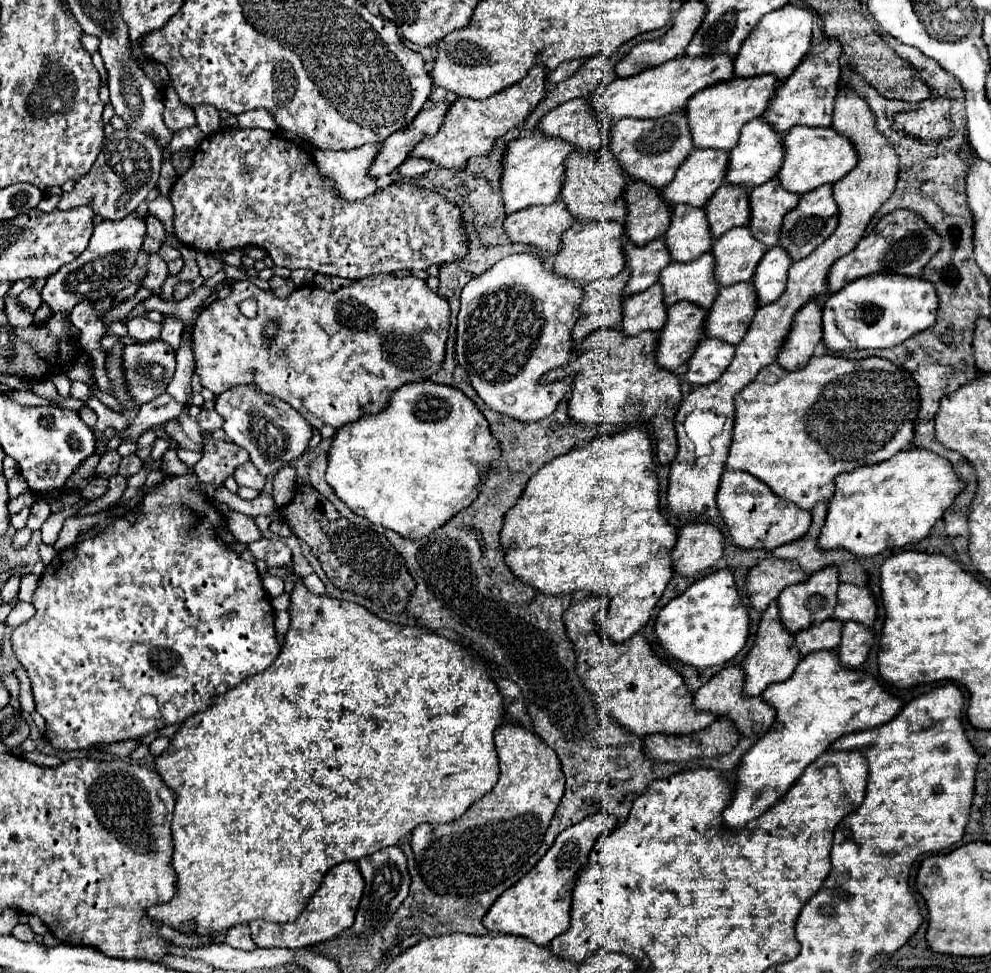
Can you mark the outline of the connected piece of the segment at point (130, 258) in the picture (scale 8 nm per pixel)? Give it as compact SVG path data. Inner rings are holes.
M133 212L123 220L103 220L99 226L95 226L87 250L81 256L77 256L71 264L59 268L59 272L55 272L55 276L51 276L45 288L41 290L41 298L49 304L51 312L71 312L73 306L79 304L83 298L99 300L111 296L115 284L121 278L125 278L135 264L135 258L147 236L145 218L147 216L139 216L137 212ZM85 282L91 284L89 292L81 292L81 284Z

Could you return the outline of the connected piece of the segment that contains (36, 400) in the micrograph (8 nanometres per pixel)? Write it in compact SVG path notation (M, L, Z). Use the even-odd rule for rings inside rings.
M15 390L13 394L9 394L13 400L19 400L21 404L29 404L29 406L53 406L55 402L45 400L41 396L35 396L31 390Z

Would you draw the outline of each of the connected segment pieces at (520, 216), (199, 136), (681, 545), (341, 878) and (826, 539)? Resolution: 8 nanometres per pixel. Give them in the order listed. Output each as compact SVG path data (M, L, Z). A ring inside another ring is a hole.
M557 200L549 206L535 206L509 214L505 220L505 230L511 242L541 246L543 250L555 254L563 246L563 232L571 228L573 222L575 216L571 216L565 202Z
M198 126L185 128L179 130L179 132L173 132L173 138L171 138L171 144L163 151L163 158L168 157L172 151L179 152L183 148L197 148L201 144L201 140L206 138L206 135L199 130Z
M689 522L681 528L673 548L675 570L683 576L695 576L713 566L723 556L725 538L709 522Z
M341 862L325 874L319 890L309 898L309 902L305 904L303 912L299 914L299 918L295 922L275 924L275 922L265 922L265 920L253 920L249 924L251 940L259 948L273 948L273 946L305 948L305 946L315 946L325 940L331 940L353 924L361 894L363 894L363 876L359 872L357 862Z
M909 448L891 456L883 464L871 464L857 468L855 472L845 472L835 478L835 496L829 502L827 522L823 526L823 534L819 538L821 548L845 548L855 556L875 556L887 548L901 548L905 544L913 544L923 540L933 524L943 516L943 512L953 504L957 494L965 488L959 474L951 468L947 460L935 456L935 452L927 452L921 448Z

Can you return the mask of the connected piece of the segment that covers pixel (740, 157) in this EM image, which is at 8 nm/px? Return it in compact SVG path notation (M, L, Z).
M755 118L743 126L739 144L729 154L727 182L743 184L747 188L765 184L767 180L775 178L775 172L779 172L779 164L783 164L783 136L775 132L763 118Z

